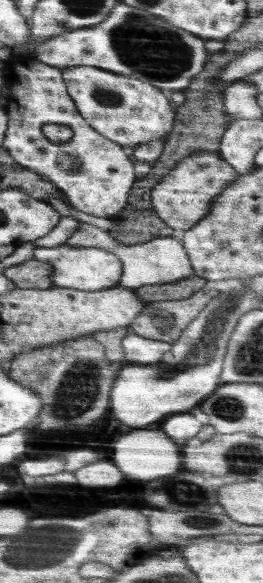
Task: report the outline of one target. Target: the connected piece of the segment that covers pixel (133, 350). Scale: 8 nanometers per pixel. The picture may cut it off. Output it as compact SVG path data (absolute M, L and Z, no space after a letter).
M130 332L122 340L124 360L138 364L152 364L162 360L164 352L171 350L171 344L161 340L148 339Z

